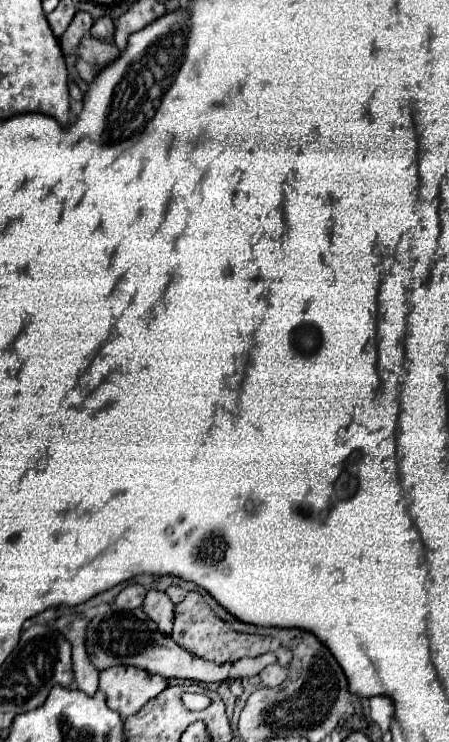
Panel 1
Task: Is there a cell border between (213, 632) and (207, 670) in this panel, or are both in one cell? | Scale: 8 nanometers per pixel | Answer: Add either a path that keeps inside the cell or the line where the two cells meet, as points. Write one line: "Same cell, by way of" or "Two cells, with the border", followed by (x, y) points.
Two cells, with the border (173, 637), (181, 647), (188, 649), (189, 653), (220, 664), (235, 662), (244, 658), (258, 657), (270, 652), (274, 648)

